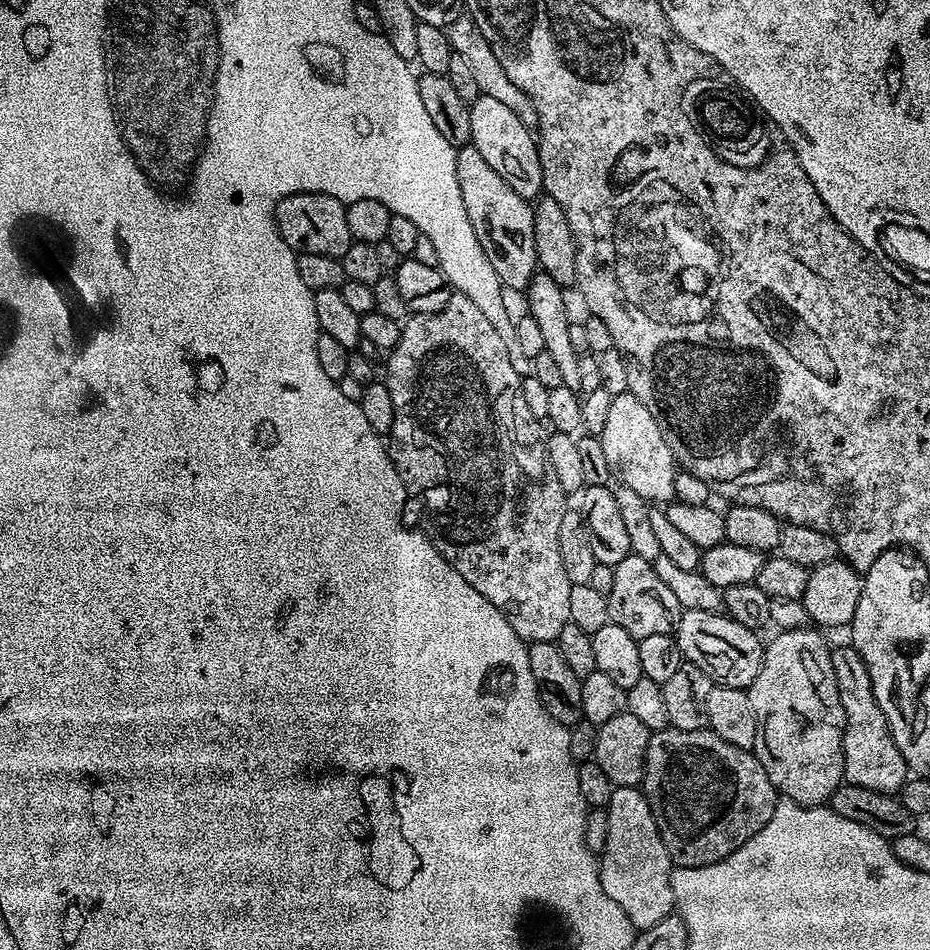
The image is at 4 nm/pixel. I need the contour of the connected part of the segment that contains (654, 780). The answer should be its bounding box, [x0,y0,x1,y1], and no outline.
[642,726,778,868]

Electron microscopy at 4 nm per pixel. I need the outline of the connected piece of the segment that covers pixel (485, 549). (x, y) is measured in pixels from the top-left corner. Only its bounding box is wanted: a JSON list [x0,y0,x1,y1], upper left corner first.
[382,291,573,641]

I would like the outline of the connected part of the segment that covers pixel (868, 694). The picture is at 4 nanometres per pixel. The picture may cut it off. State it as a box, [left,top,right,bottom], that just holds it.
[831,646,910,793]

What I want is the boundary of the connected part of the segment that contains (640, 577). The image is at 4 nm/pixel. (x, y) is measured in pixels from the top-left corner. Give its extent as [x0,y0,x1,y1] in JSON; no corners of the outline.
[607,554,682,641]

